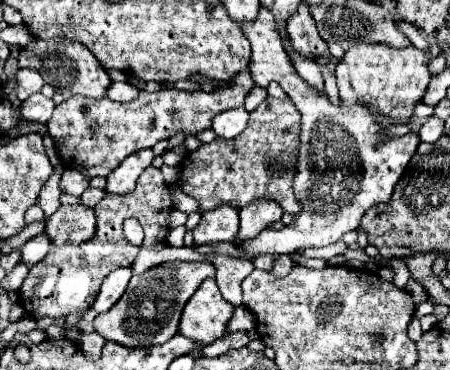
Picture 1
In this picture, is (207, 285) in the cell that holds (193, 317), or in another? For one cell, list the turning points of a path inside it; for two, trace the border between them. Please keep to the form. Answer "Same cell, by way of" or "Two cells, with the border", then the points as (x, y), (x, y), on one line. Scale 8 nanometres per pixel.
Same cell, by way of (200, 305)

